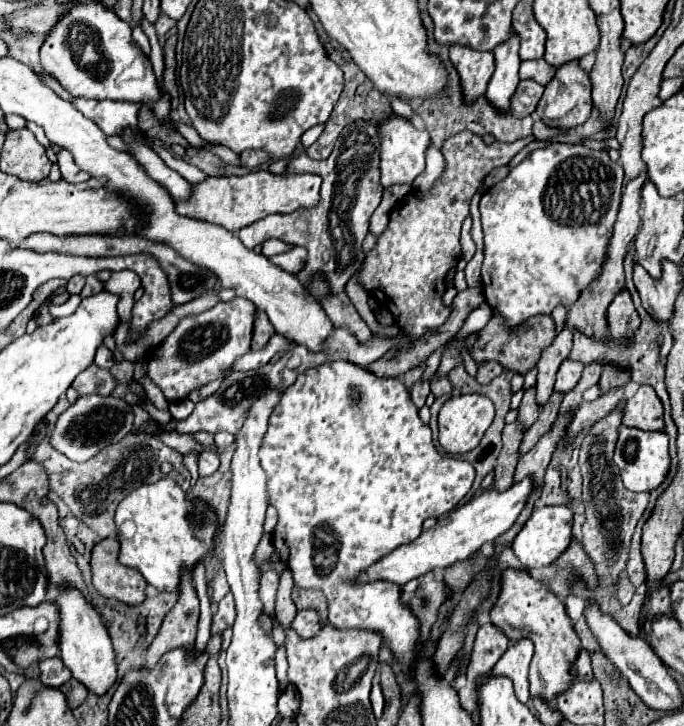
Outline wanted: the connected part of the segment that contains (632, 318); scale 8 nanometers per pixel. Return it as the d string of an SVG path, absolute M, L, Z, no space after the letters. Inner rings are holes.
M622 289L614 297L614 303L610 303L610 307L608 307L610 335L612 335L612 339L630 337L630 331L638 329L638 325L640 325L640 317L634 309L632 297L630 297L628 289Z

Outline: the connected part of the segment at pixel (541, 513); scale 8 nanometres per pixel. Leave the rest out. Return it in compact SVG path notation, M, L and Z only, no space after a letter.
M540 507L534 509L530 519L524 523L520 533L512 541L512 551L522 563L524 569L538 569L550 565L558 559L558 555L568 547L572 539L572 511L568 507Z

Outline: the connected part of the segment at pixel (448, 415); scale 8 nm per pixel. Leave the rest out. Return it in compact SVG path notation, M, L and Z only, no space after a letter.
M472 393L472 395L452 395L440 409L440 415L438 415L438 427L440 427L440 445L446 453L452 453L452 455L462 455L462 453L468 453L472 451L482 435L486 433L486 429L490 427L494 419L494 405L488 397L484 395L478 395L478 393Z

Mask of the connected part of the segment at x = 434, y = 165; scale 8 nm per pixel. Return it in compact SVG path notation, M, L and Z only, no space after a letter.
M432 143L426 151L426 169L414 179L414 187L420 191L428 191L442 177L442 171L444 171L444 157L440 149L434 147Z

